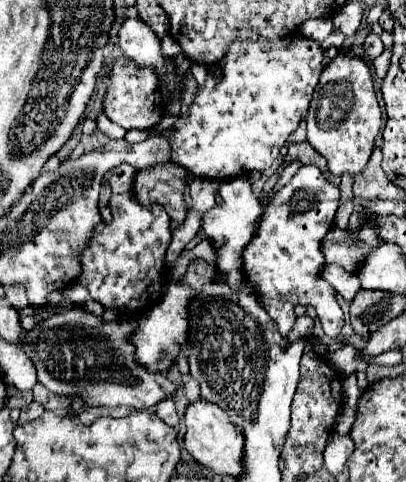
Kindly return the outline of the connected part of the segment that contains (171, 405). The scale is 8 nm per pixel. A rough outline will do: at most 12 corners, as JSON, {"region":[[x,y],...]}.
{"region":[[171,398],[159,402],[155,412],[165,424],[177,426],[179,416]]}

